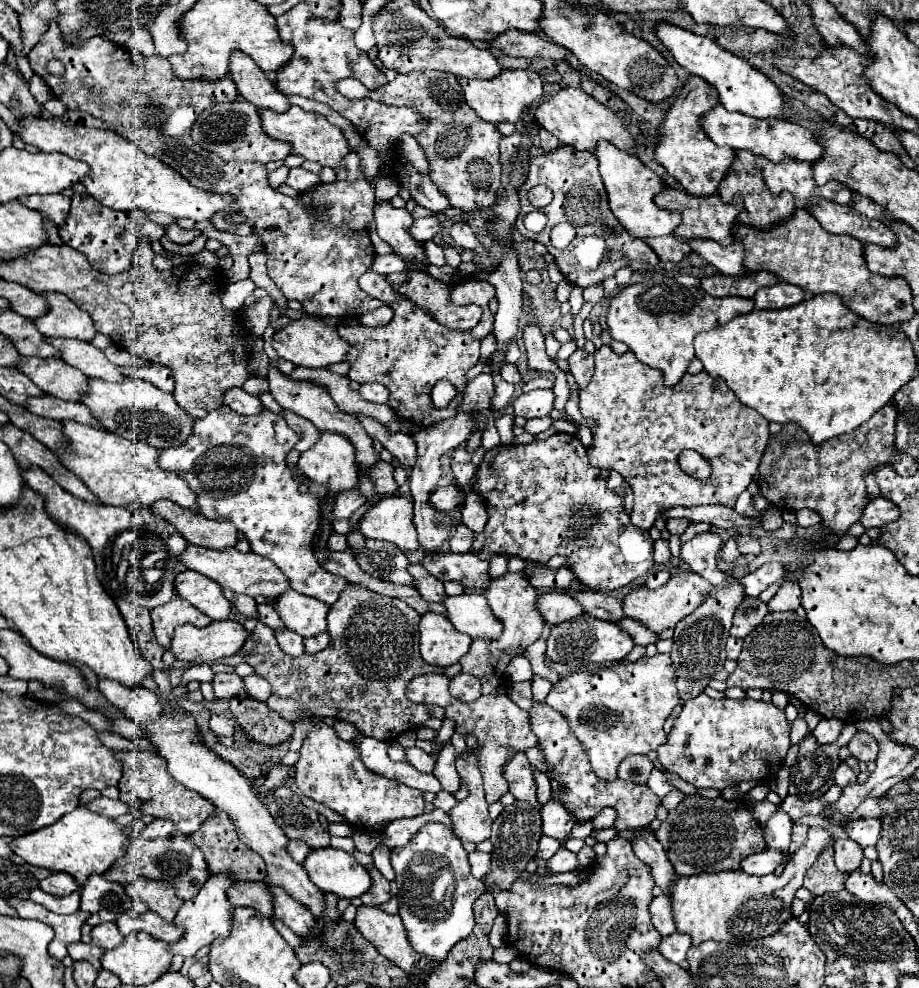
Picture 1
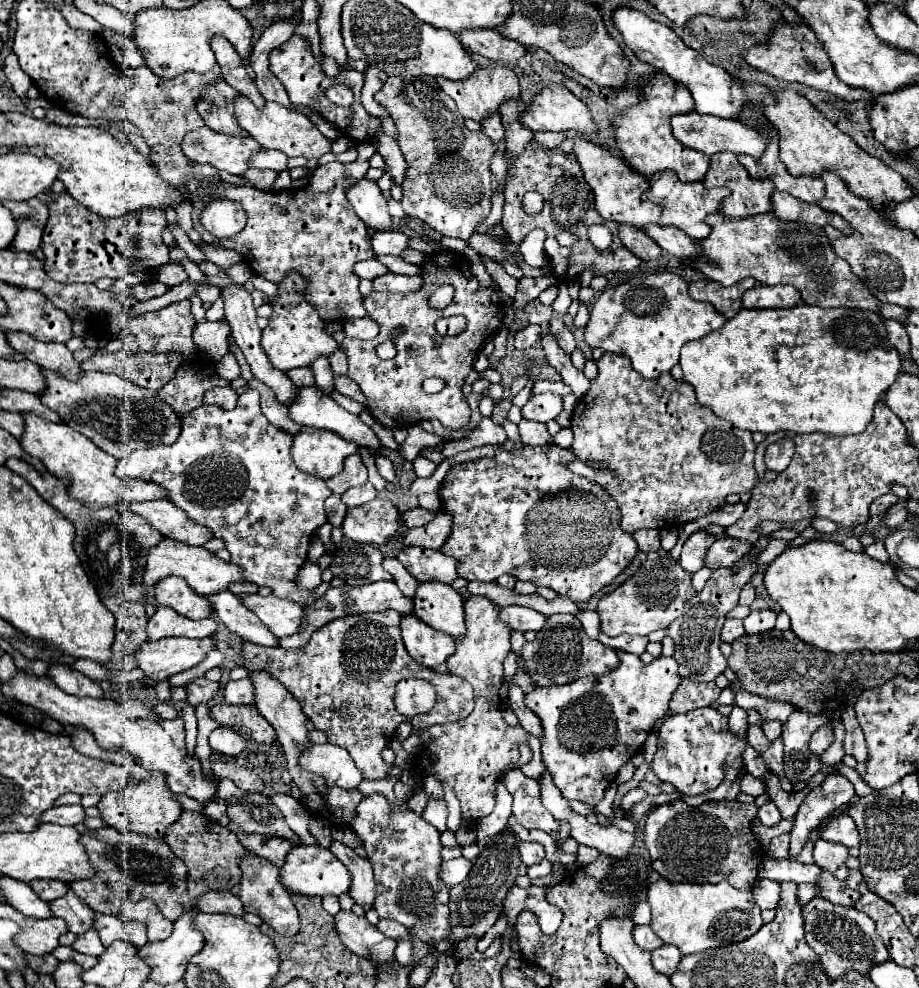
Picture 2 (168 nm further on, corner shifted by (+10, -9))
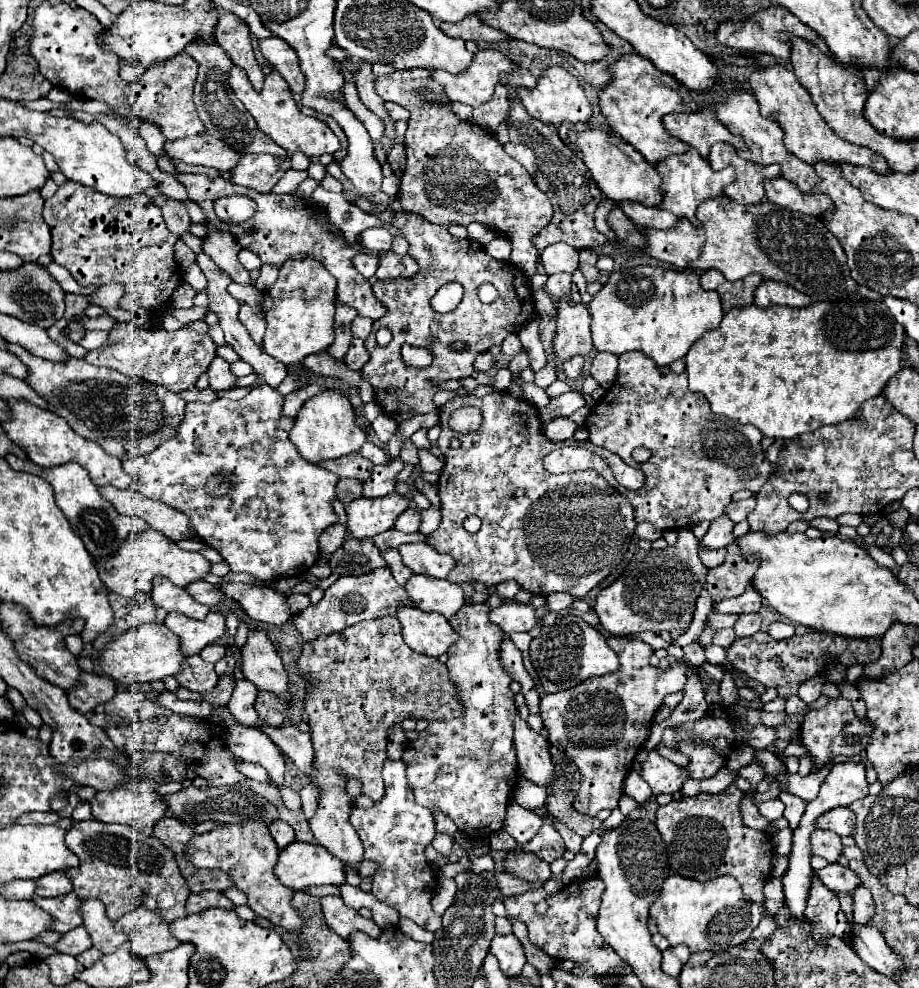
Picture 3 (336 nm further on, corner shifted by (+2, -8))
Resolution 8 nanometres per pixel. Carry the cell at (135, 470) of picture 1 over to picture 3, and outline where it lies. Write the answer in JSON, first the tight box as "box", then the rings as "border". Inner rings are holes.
{"box":[2,400,134,488],"border":[[[10,400],[8,404],[10,404],[10,410],[12,410],[12,420],[4,422],[2,426],[4,426],[6,434],[20,448],[24,448],[28,458],[32,462],[36,462],[38,466],[50,468],[50,466],[58,466],[58,464],[66,464],[66,462],[78,462],[82,468],[86,468],[90,472],[90,478],[96,486],[130,488],[130,484],[134,484],[134,478],[124,472],[122,462],[118,458],[106,454],[94,440],[88,440],[88,438],[82,438],[80,434],[76,434],[64,418],[56,416],[50,410],[36,408],[30,402]]]}

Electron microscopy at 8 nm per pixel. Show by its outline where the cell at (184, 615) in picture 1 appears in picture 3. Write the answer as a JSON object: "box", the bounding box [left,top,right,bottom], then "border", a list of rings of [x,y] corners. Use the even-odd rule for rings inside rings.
{"box":[164,612,226,656],"border":[[[170,612],[164,624],[180,638],[182,648],[186,650],[188,656],[200,654],[204,646],[220,640],[226,630],[224,616],[220,612],[210,612],[202,622],[186,618],[184,614],[178,614],[178,612]]]}

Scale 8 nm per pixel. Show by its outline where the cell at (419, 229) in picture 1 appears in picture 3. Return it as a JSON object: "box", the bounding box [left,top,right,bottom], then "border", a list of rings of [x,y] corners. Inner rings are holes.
{"box":[360,228,392,254],"border":[[[370,228],[370,230],[364,230],[360,234],[360,240],[362,244],[374,252],[374,254],[380,254],[380,252],[388,252],[390,246],[392,246],[392,236],[388,230],[384,228]]]}

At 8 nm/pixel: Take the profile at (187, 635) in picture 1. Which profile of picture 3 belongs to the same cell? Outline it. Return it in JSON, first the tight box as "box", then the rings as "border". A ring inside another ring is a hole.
{"box":[100,622,188,682],"border":[[[154,622],[138,626],[138,630],[130,630],[128,634],[122,634],[114,642],[110,642],[100,656],[100,666],[110,678],[118,682],[154,682],[176,676],[186,658],[188,656],[182,654],[178,638],[170,630],[166,630],[164,624]]]}

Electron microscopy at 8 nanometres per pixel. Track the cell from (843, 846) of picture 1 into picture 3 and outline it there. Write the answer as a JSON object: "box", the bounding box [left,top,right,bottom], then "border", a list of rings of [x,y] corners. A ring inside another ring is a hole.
{"box":[810,830,842,862],"border":[[[814,830],[814,834],[810,836],[812,842],[812,854],[826,858],[828,862],[838,862],[838,858],[842,856],[842,840],[838,834],[828,832],[828,830]]]}

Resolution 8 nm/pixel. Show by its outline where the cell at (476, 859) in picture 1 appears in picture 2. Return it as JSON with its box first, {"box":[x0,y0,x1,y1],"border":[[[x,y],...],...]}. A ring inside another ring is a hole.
{"box":[440,857,472,887],"border":[[[458,857],[458,859],[452,859],[452,861],[444,861],[442,867],[440,867],[440,873],[446,879],[448,887],[454,887],[454,885],[458,885],[466,879],[470,867],[472,867],[472,863],[468,859]]]}

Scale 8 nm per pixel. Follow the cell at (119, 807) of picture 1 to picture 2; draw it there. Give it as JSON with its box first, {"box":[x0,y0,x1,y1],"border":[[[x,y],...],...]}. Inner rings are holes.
{"box":[40,805,84,825],"border":[[[64,805],[52,807],[40,815],[40,823],[58,823],[58,825],[76,825],[84,821],[84,807],[82,805]]]}

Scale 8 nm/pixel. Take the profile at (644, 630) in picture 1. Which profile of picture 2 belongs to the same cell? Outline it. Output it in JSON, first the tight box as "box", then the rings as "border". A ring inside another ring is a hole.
{"box":[576,611,600,639],"border":[[[578,611],[576,617],[578,617],[578,621],[582,623],[584,631],[586,631],[590,637],[596,639],[598,633],[600,633],[600,619],[598,619],[598,613],[596,613],[596,611]]]}

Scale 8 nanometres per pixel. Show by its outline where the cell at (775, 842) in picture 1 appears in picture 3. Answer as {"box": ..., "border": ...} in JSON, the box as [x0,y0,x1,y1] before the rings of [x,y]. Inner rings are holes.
{"box":[758,798,784,820],"border":[[[774,798],[774,800],[766,800],[766,802],[758,804],[758,810],[760,810],[760,814],[766,816],[768,820],[778,820],[778,818],[782,818],[782,814],[784,814],[784,804],[782,804],[778,798]]]}

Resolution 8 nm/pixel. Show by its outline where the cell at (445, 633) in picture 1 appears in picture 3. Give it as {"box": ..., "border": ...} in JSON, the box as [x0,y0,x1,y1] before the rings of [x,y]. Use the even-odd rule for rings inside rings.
{"box":[396,606,458,658],"border":[[[402,606],[398,608],[396,616],[402,624],[404,642],[418,654],[438,658],[446,654],[454,642],[458,642],[458,634],[452,630],[450,622],[438,612],[426,614],[418,608]]]}

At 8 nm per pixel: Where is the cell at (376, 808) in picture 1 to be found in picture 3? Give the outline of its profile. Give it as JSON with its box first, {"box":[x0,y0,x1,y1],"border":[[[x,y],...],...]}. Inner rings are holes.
{"box":[242,632,288,696],"border":[[[250,632],[248,642],[242,648],[242,672],[258,690],[266,690],[278,696],[288,694],[288,674],[282,660],[268,640],[266,632]]]}

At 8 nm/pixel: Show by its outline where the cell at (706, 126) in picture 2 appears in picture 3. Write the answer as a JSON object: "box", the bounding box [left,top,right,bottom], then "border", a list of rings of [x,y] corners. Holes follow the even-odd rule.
{"box":[664,110,746,158],"border":[[[700,110],[700,112],[690,112],[690,114],[668,114],[664,116],[664,128],[674,136],[680,138],[682,142],[690,144],[696,148],[702,158],[710,154],[710,148],[716,142],[726,142],[736,146],[736,150],[746,150],[746,144],[742,138],[734,136],[722,122],[718,122],[716,112],[712,110]]]}

